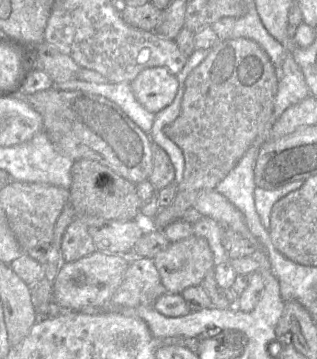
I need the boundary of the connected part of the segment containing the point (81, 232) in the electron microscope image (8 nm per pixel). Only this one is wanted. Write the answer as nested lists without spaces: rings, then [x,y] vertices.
[[[78,218],[67,227],[62,237],[61,250],[65,262],[73,262],[96,251],[85,224]]]

